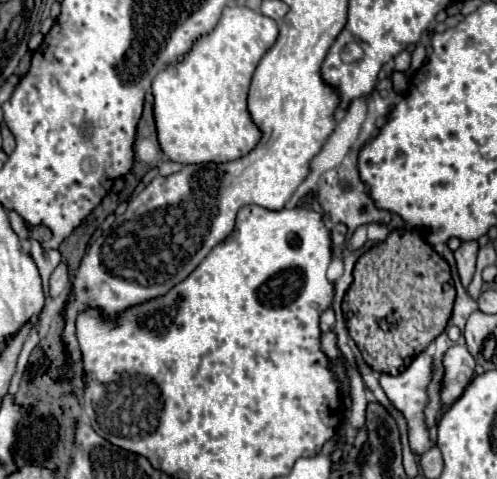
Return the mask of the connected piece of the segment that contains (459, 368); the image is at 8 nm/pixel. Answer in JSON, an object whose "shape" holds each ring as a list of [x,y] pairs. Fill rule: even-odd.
{"shape":[[[456,344],[446,352],[444,364],[446,364],[446,376],[444,376],[444,388],[442,388],[442,402],[450,406],[462,396],[464,388],[472,380],[476,360],[472,358],[466,346]]]}

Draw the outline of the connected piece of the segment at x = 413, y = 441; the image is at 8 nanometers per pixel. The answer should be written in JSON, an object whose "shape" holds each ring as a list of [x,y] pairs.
{"shape":[[[422,352],[414,358],[414,362],[400,372],[398,376],[390,376],[390,374],[382,374],[380,376],[380,386],[386,392],[388,400],[392,402],[392,406],[404,416],[406,424],[408,424],[408,442],[414,454],[422,456],[426,450],[434,448],[436,444],[430,440],[428,434],[428,424],[424,418],[424,408],[428,406],[428,384],[432,380],[432,370],[434,370],[434,358],[428,352]]]}

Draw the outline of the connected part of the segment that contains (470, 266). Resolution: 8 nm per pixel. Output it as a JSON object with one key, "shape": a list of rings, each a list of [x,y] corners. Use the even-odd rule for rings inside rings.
{"shape":[[[462,242],[460,248],[454,252],[456,264],[458,264],[458,274],[462,278],[462,284],[468,286],[472,276],[474,276],[474,266],[476,266],[476,256],[478,256],[478,242]]]}

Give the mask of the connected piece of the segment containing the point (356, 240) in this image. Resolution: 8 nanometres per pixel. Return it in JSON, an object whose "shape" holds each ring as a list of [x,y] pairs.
{"shape":[[[362,225],[356,229],[351,238],[346,241],[345,248],[354,251],[361,248],[367,241],[367,225]]]}

